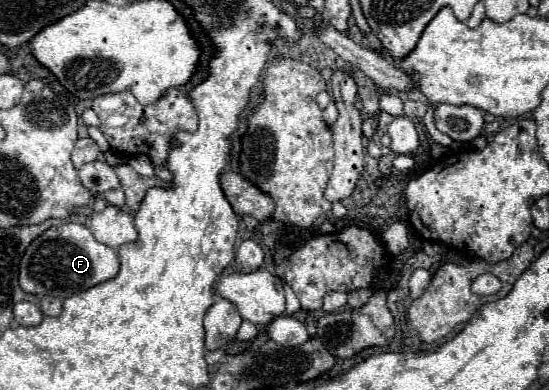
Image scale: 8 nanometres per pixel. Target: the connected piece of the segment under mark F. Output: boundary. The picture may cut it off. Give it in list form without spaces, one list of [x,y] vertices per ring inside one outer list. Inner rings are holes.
[[[64,223],[60,227],[46,229],[24,251],[20,261],[20,287],[26,293],[54,295],[58,299],[66,299],[116,277],[118,271],[120,261],[116,249],[98,243],[86,225]]]

